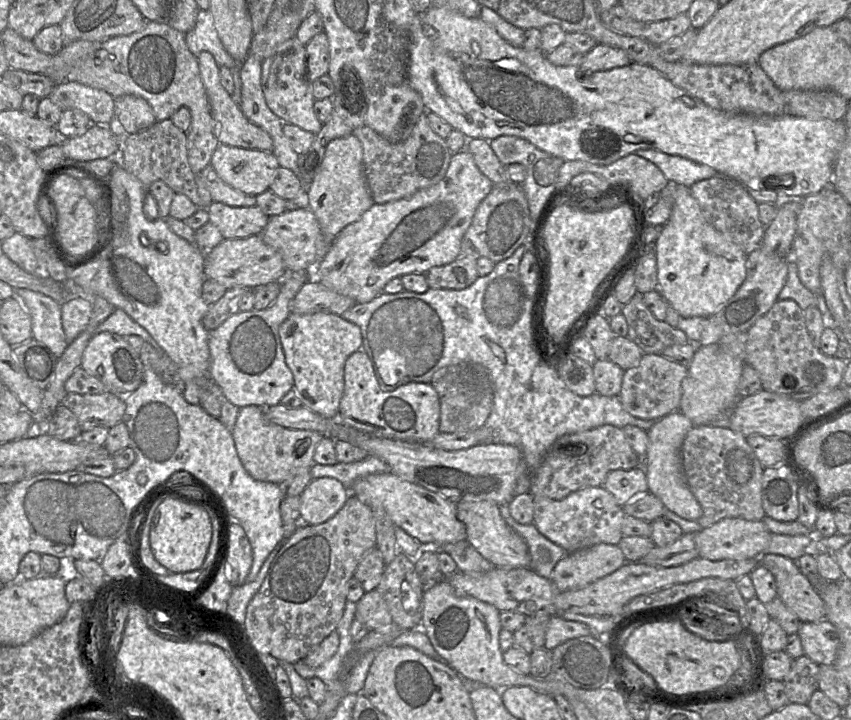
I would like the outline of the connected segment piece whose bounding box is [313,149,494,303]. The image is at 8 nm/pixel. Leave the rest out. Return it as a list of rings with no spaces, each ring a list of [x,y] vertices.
[[[463,149],[453,153],[445,176],[438,183],[407,198],[384,204],[374,203],[357,221],[344,227],[314,268],[314,278],[325,287],[352,298],[356,303],[366,303],[382,293],[384,286],[394,277],[409,273],[425,274],[432,267],[453,262],[460,257],[462,238],[477,207],[493,187],[494,184],[480,171],[470,152]]]

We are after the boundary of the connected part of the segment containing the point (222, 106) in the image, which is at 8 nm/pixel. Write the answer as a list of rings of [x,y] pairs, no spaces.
[[[203,51],[198,56],[200,75],[209,99],[211,114],[214,121],[214,132],[220,144],[245,149],[273,152],[273,140],[261,127],[249,121],[221,83],[219,65],[213,55]]]

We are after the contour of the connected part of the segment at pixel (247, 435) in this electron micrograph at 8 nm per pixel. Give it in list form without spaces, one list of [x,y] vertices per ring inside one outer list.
[[[255,405],[239,409],[232,430],[236,451],[248,474],[255,480],[280,484],[299,470],[310,469],[317,444],[325,436],[317,431],[289,429],[270,422],[264,408]]]

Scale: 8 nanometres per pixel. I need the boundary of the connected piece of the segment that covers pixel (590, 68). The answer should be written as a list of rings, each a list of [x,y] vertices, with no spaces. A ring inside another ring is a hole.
[[[597,44],[585,54],[579,67],[583,73],[592,73],[627,66],[630,63],[631,59],[624,50]]]

